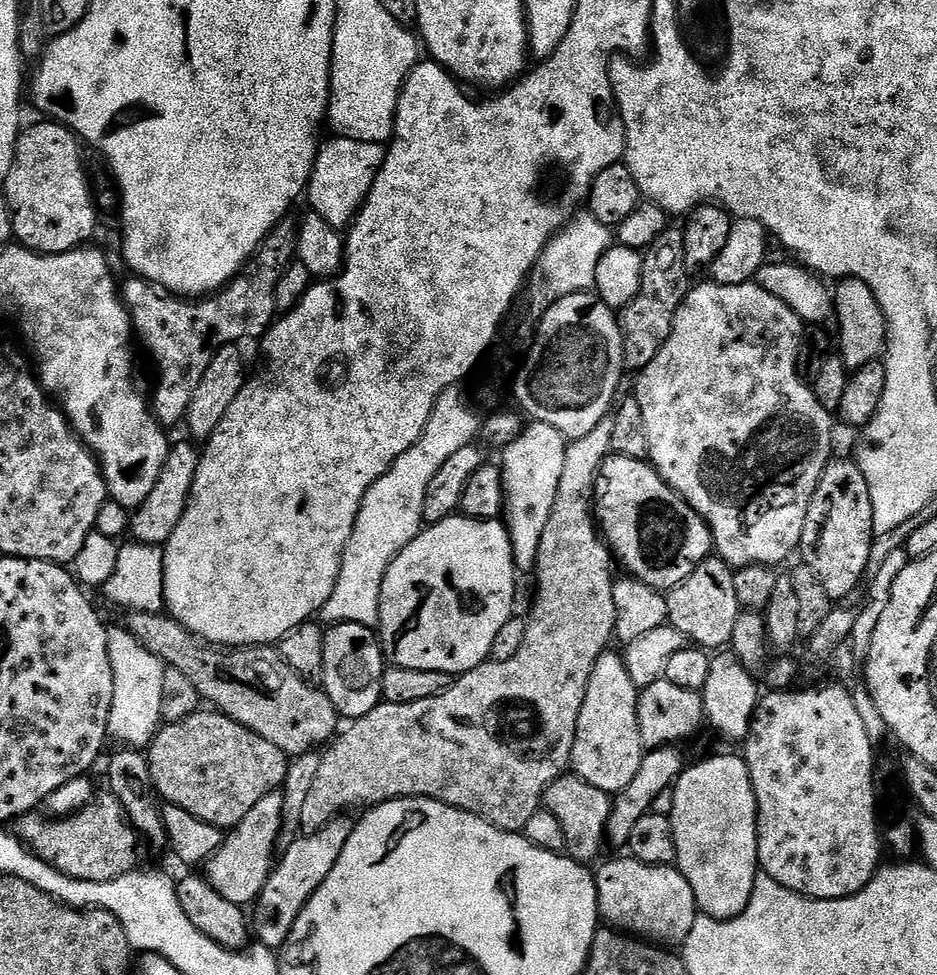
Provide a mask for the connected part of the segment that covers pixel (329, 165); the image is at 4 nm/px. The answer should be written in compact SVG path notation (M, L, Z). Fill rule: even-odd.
M345 136L331 139L325 139L316 153L312 176L308 179L306 200L312 203L311 211L326 218L332 228L344 230L355 220L364 199L370 194L374 178L378 178L380 168L384 165L386 148L374 142L354 142L354 138Z

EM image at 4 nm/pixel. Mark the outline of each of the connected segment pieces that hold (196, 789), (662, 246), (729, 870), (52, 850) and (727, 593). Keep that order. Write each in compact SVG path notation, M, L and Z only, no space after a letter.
M199 710L180 721L165 723L152 737L146 755L155 795L164 804L182 806L182 810L194 814L194 818L202 818L202 822L210 822L210 826L225 830L235 828L258 802L262 802L262 798L266 798L266 794L283 785L290 759L285 752L278 750L278 746L266 742L266 738L258 738L258 734L246 730L246 726L215 710Z
M669 226L643 253L643 261L638 294L634 294L632 301L618 312L624 343L624 367L628 370L645 368L658 358L658 350L666 346L678 306L682 306L684 294L690 287L690 274L684 261L684 234L679 227Z
M736 754L736 756L712 756L709 760L702 761L701 764L689 763L684 771L676 777L675 785L670 792L671 796L672 809L670 809L670 815L672 825L674 826L674 846L676 847L675 867L679 868L682 878L686 878L686 882L690 882L690 890L694 890L697 909L703 915L714 918L715 920L729 920L738 914L742 914L742 910L746 910L746 906L756 889L756 874L760 868L758 834L756 833L756 799L754 798L754 790L750 782L748 763L745 762L743 755L740 754Z
M111 794L97 795L92 803L71 816L53 818L43 811L28 812L15 821L14 832L42 862L82 882L110 882L137 871L141 837L132 829L123 806Z
M706 557L678 586L667 589L666 595L668 623L682 633L685 641L705 650L724 650L731 645L734 622L738 622L742 609L734 591L734 569L722 557Z

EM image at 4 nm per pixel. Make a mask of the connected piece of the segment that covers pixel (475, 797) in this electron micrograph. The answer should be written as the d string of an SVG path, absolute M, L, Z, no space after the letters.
M606 418L602 422L598 422L598 426L594 426L594 430L590 430L590 434L586 434L582 438L571 441L564 449L564 457L562 458L562 478L558 478L558 494L554 494L554 510L550 510L550 518L546 521L546 527L542 530L542 542L538 542L538 554L536 555L536 566L534 569L534 575L536 575L536 601L532 604L532 613L527 613L526 619L528 625L526 626L526 642L522 646L522 650L518 650L518 654L514 654L514 658L510 658L506 662L498 662L497 660L489 659L483 664L479 664L474 670L465 672L457 675L453 679L451 686L447 688L442 694L438 694L434 698L422 698L422 702L410 702L409 704L385 704L379 703L376 708L370 710L364 717L359 717L356 720L351 721L347 726L348 729L341 731L339 735L335 737L323 749L322 752L322 767L318 769L318 774L314 777L314 782L311 789L308 791L306 797L306 803L302 805L302 818L300 819L300 831L305 836L314 834L318 830L322 830L322 826L326 826L328 822L335 818L335 816L345 815L349 810L347 808L360 808L359 810L367 810L369 808L375 808L377 804L385 804L388 800L397 800L398 798L406 798L407 796L421 796L422 798L430 798L431 800L437 800L438 802L446 802L446 806L454 806L458 810L466 810L470 814L480 816L483 820L489 820L494 826L498 826L502 830L507 832L519 832L523 833L526 822L530 822L530 817L536 812L541 811L544 802L544 791L552 785L553 782L559 776L565 775L569 771L572 763L572 751L574 750L574 738L576 737L576 731L578 730L578 714L582 714L582 702L586 698L586 686L590 682L590 674L594 670L594 662L598 662L598 658L603 654L609 647L608 643L613 643L616 634L616 615L614 614L614 575L612 576L611 568L614 568L614 557L611 549L607 544L604 543L604 537L600 535L600 529L596 522L596 510L594 507L594 501L596 499L596 479L600 473L600 467L604 465L605 460L608 459L612 452L612 443L614 442L614 426L616 420L612 418Z

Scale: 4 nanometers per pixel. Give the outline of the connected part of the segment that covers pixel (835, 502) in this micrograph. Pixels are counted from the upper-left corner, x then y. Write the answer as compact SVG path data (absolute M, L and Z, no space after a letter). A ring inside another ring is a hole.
M855 459L829 460L806 510L798 556L804 559L803 567L819 576L826 594L834 602L844 602L851 592L863 585L866 564L874 533L874 506L870 502L870 486L862 478L862 470ZM820 512L828 512L820 516Z

